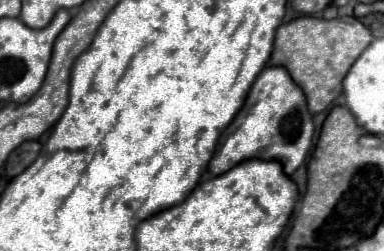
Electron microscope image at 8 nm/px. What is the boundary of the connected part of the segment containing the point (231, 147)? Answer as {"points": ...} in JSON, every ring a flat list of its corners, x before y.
{"points":[[267,66,251,86,251,92,241,112,229,124,223,138,219,138,217,150,209,162,209,172,215,176,223,174,235,164,249,158,263,158,263,160,279,158,285,164,283,168,285,174,293,174,303,164,311,148,313,134,315,126,301,86,295,84,287,68]]}

